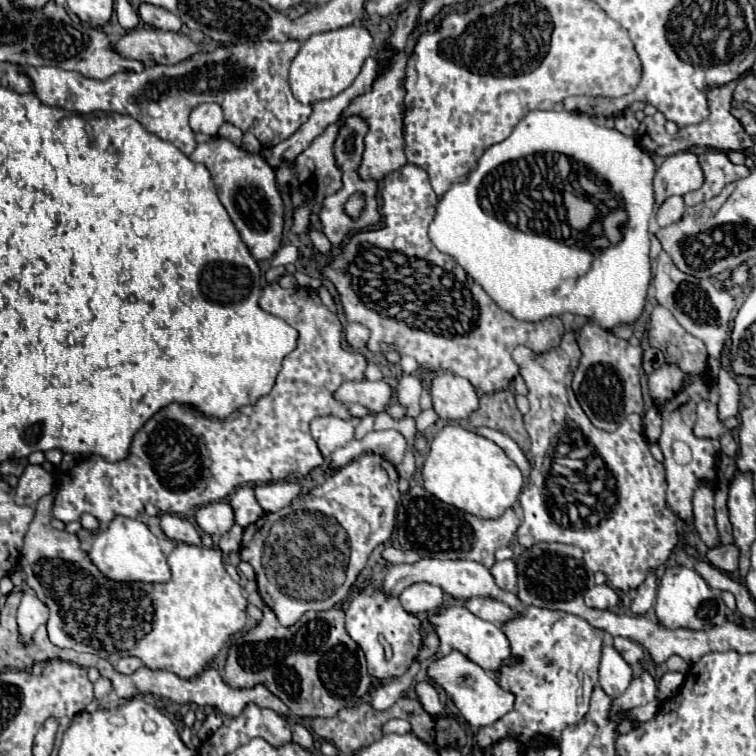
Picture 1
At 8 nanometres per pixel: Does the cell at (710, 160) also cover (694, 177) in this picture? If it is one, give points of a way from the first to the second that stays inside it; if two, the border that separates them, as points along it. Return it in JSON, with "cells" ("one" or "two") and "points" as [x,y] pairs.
{"cells":"two","points":[[683,196],[691,191],[700,189],[705,182],[705,174],[699,163],[699,151]]}

